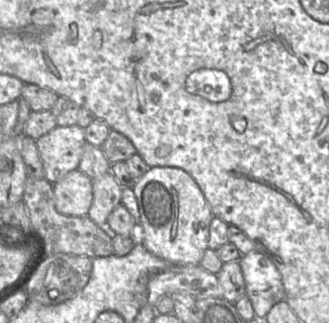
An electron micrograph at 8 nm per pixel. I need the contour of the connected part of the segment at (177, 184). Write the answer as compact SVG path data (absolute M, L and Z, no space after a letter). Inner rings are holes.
M158 166L149 167L145 174L135 181L132 188L140 213L138 234L143 246L173 265L200 264L208 248L209 228L214 215L196 181L181 168Z

